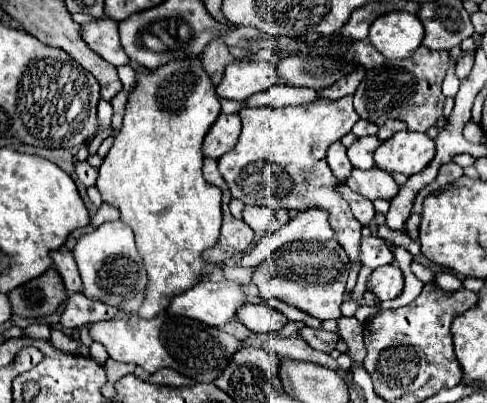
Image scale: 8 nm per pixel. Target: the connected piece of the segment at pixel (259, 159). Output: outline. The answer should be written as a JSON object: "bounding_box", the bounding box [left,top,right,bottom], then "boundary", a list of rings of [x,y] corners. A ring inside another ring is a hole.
{"bounding_box":[219,95,361,259],"boundary":[[[351,95],[341,99],[319,99],[301,107],[251,107],[243,109],[243,131],[237,145],[219,159],[219,171],[227,181],[233,199],[245,205],[261,205],[271,209],[307,211],[325,209],[329,213],[331,229],[337,233],[337,241],[351,259],[359,257],[361,223],[351,215],[347,201],[335,191],[335,175],[327,167],[327,149],[351,131],[359,119],[353,109]]]}

